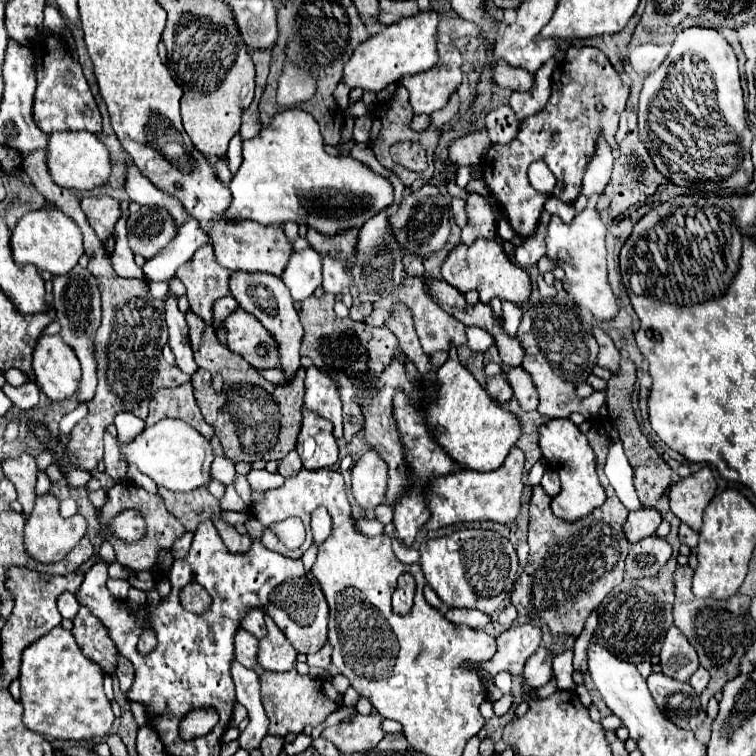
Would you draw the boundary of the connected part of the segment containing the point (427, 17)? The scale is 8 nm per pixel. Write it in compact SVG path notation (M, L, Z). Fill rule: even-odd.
M425 11L417 17L407 17L393 27L385 27L381 33L363 41L343 69L343 83L351 89L361 87L363 91L379 93L389 83L399 81L403 75L415 75L421 71L431 69L437 63L437 49L435 49L435 33L437 33L437 13Z

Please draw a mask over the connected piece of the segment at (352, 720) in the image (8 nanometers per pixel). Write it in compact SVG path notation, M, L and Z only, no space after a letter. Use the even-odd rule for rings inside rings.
M353 715L335 727L325 727L321 737L331 741L339 753L361 753L373 749L383 739L381 715Z

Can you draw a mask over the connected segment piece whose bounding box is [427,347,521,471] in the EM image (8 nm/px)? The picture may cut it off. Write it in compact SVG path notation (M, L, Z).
M451 347L447 363L437 371L437 389L437 401L431 401L427 407L427 423L437 437L437 443L445 447L453 461L467 469L497 469L521 437L519 417L499 407L487 395L487 391L475 381L475 377L459 363L455 347Z

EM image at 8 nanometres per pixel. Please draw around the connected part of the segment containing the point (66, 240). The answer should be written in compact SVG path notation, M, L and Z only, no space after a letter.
M55 207L29 211L17 221L11 233L11 251L19 267L35 265L39 271L49 271L51 275L63 275L69 273L69 269L73 269L79 257L83 255L81 229L63 211Z

